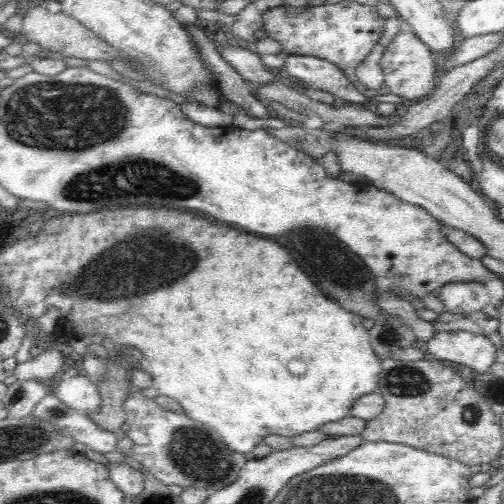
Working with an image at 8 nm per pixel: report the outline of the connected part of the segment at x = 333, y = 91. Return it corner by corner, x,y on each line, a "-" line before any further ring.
286,54
284,68
292,78
304,82
304,86
322,89
336,98
339,103
358,105
366,102
348,77
336,65
316,57

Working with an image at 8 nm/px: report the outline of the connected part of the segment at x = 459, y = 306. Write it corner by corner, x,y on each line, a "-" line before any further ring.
450,283
441,288
438,299
445,312
451,315
469,316
474,312
484,312
489,304
486,287
482,283

